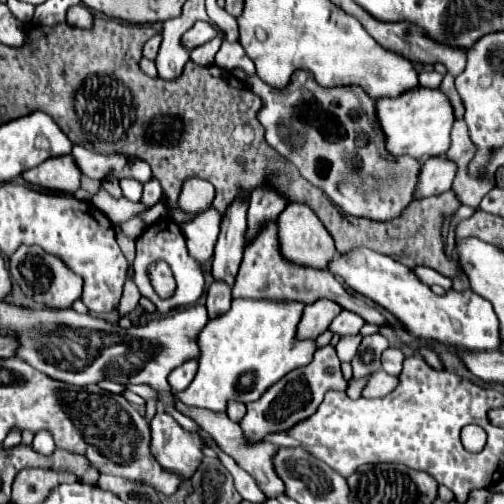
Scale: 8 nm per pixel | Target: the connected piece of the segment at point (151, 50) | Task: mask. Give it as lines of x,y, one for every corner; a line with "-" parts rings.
158,34
158,36
154,36
154,38
150,38
150,40
144,44
144,50
142,50
144,58
148,58
148,60
154,60
154,58
156,58
156,54
158,54
160,42
162,42
162,36
160,36
160,34

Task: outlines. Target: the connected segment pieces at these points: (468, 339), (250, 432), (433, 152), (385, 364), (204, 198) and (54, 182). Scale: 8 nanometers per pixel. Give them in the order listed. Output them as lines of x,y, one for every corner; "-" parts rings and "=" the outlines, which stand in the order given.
356,248
344,258
334,258
330,262
330,272
342,276
348,288
386,308
414,338
460,346
466,350
498,350
502,344
500,326
492,305
472,290
450,290
444,296
436,296
428,286
418,282
410,268
370,248
=
324,346
320,350
316,350
314,360
302,368
292,370
290,374
286,374
280,382
276,382
276,386
270,386
264,394
264,398
260,398
260,402
250,402
246,408
246,416
240,422
240,428
244,432
244,438
250,442
262,442
268,434
278,434
278,432
286,432
292,426
296,426
298,422
310,418
318,404
322,402
324,394
328,390
348,390
348,380
342,376
340,372
340,360
336,356
334,346
=
416,88
400,98
376,100
376,118
386,136
386,152
392,156
410,156
422,160
424,156
440,156
450,146
450,128
454,122
452,106
440,90
=
388,348
382,354
382,368
384,368
384,372
388,372
390,376
398,376
402,372
402,360
404,360
404,354
400,350
=
192,178
184,184
184,190
180,192
180,208
192,214
198,214
210,206
212,198
214,198
212,184
=
72,156
50,158
40,166
22,172
22,178
32,186
40,186
54,192
74,194
80,188
80,170
72,162

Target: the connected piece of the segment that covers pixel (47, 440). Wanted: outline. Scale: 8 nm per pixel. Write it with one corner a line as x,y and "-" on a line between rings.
38,432
34,436
34,442
32,442
32,448
38,452
38,454
52,454
54,452
54,440
50,436
50,432

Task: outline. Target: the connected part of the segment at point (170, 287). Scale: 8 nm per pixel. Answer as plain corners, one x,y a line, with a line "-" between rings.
163,260
151,264
148,268
149,278
154,290
161,298
170,298
174,294
176,282
172,278
172,272

